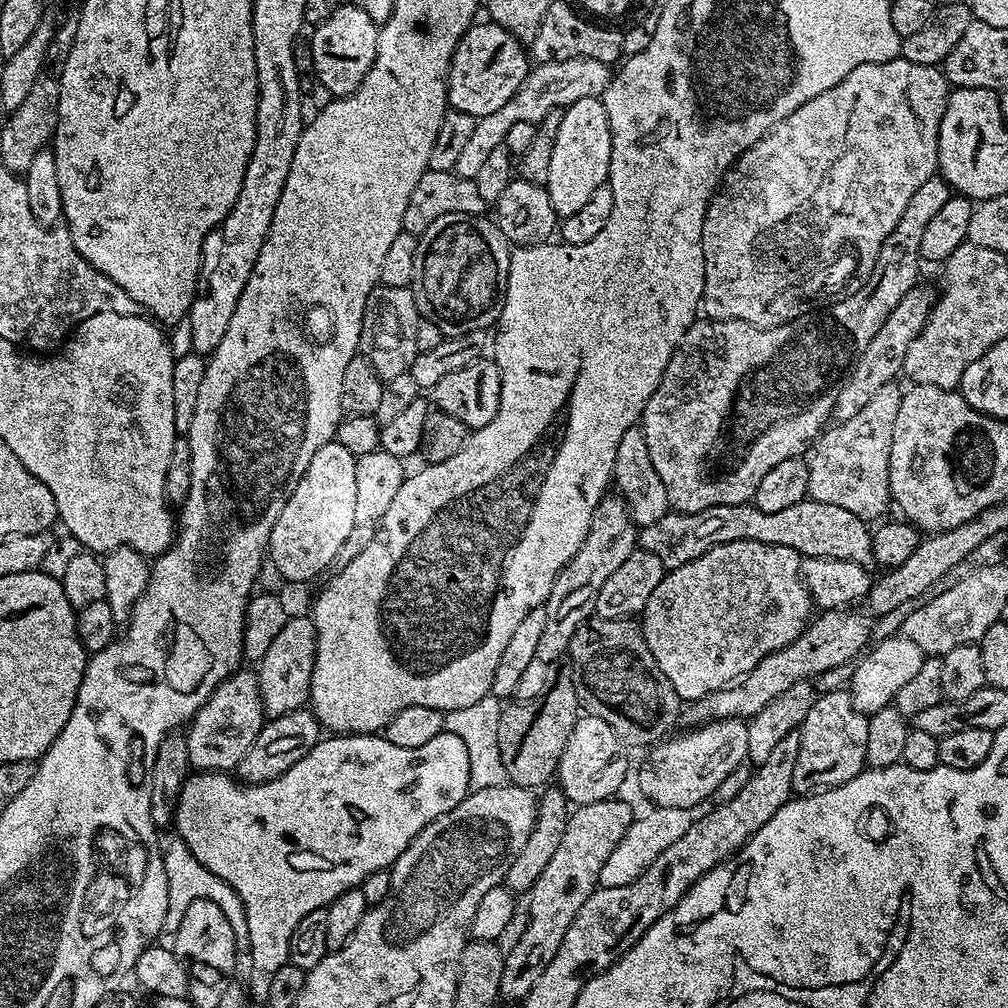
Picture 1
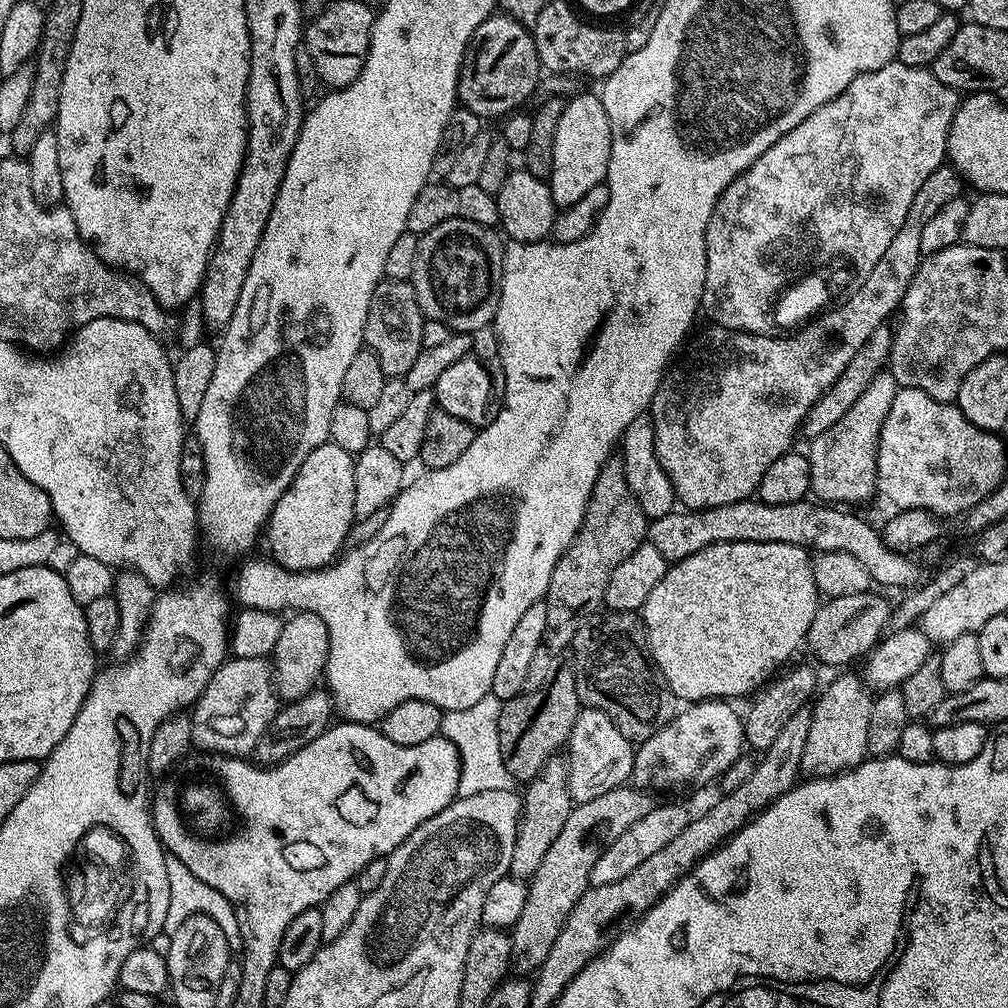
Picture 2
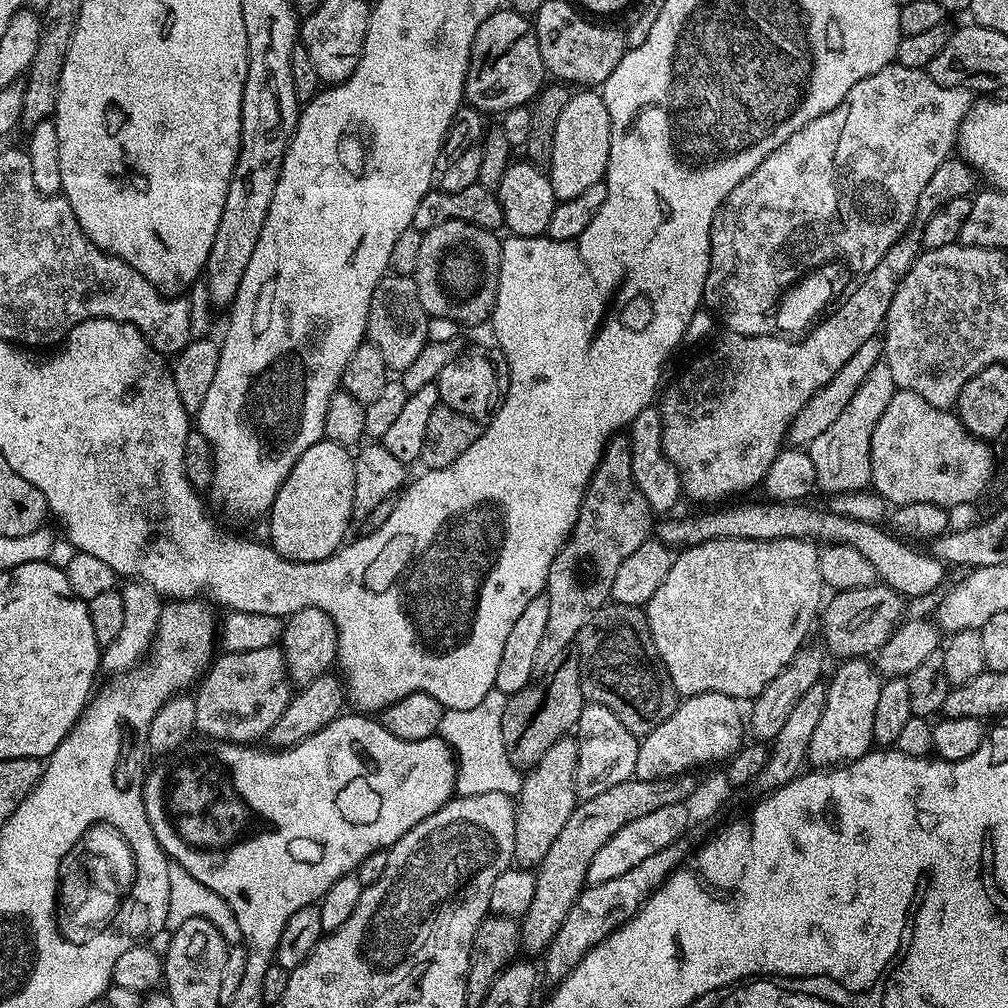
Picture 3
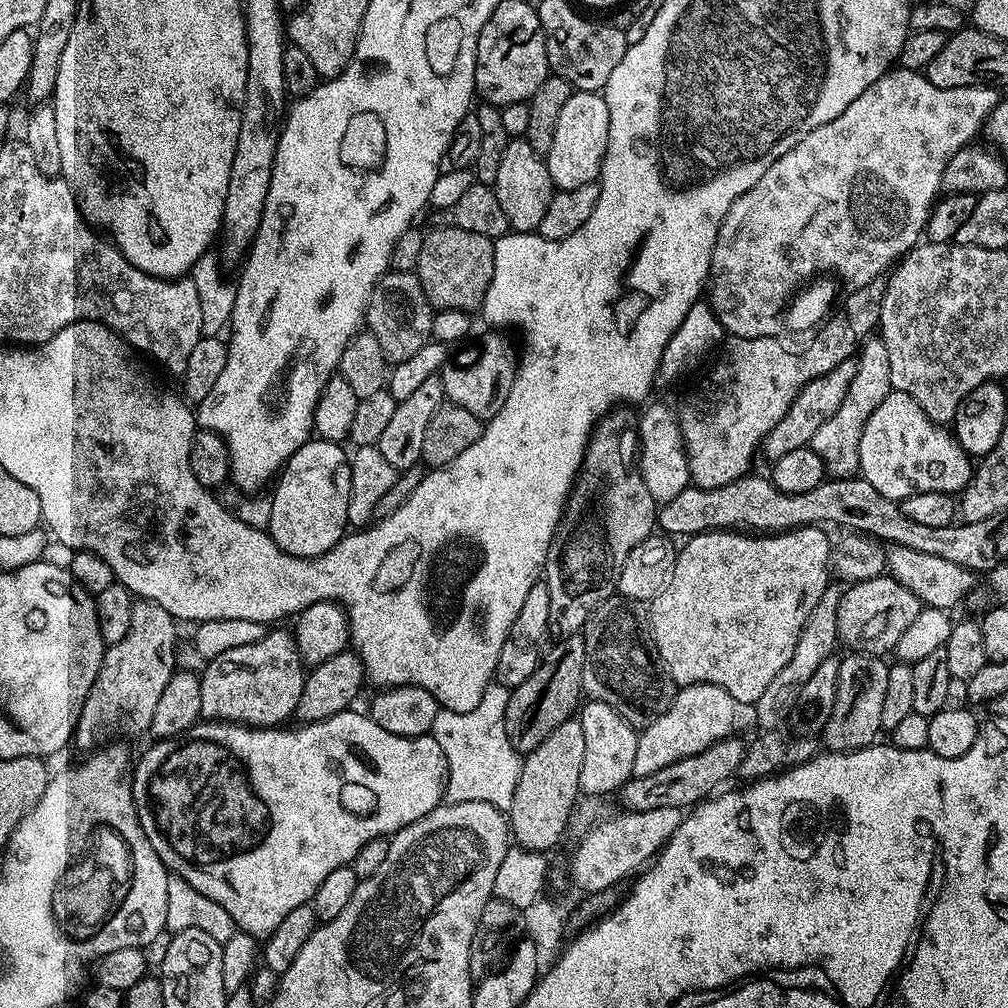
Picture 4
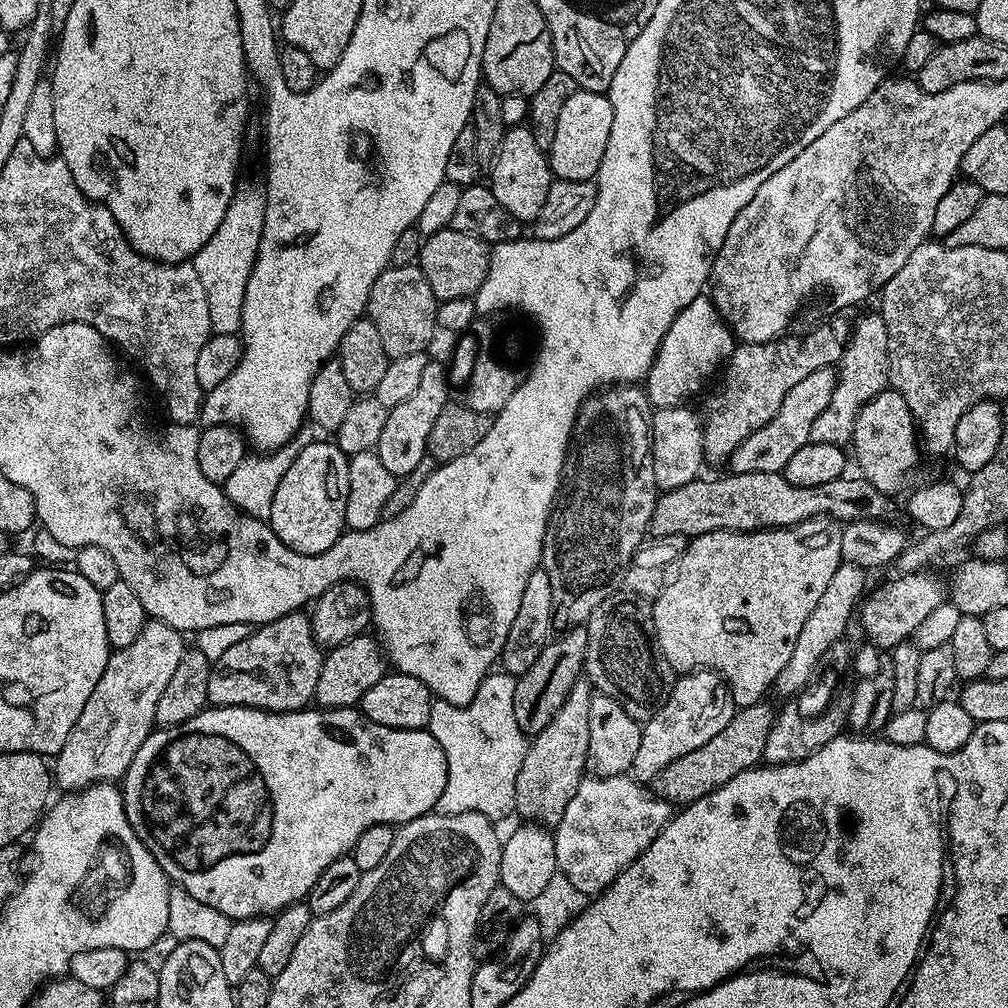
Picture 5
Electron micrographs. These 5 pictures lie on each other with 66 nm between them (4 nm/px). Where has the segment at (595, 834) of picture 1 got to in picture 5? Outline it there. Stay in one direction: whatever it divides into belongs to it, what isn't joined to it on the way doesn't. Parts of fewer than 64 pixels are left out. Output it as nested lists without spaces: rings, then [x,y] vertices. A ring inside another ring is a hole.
[[[761,702],[754,706],[746,706],[733,711],[730,722],[710,742],[684,754],[682,758],[666,766],[650,782],[650,790],[673,806],[692,804],[698,798],[726,786],[730,778],[738,778],[746,770],[757,767],[764,757],[766,738],[770,735],[770,728],[776,721],[777,709],[771,708],[768,702]]]

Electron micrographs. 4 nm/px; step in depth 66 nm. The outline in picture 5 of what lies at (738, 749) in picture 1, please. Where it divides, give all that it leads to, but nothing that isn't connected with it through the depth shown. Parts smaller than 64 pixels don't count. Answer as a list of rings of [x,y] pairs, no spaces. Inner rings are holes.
[[[707,670],[683,673],[673,683],[670,698],[661,706],[658,714],[643,721],[631,775],[641,782],[651,782],[666,766],[710,742],[710,738],[714,738],[714,734],[718,734],[726,722],[730,722],[733,711],[732,691],[724,683],[723,676]]]

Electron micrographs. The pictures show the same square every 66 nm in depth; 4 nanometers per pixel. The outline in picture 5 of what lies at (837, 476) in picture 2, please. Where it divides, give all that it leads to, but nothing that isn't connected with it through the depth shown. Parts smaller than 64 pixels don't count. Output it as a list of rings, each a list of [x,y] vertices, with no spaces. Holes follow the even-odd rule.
[[[872,310],[869,316],[858,319],[852,325],[852,334],[848,345],[838,361],[836,385],[831,395],[830,404],[814,421],[811,443],[834,444],[844,446],[854,434],[854,422],[860,408],[870,402],[879,392],[889,387],[888,382],[888,335],[886,322],[879,311]]]

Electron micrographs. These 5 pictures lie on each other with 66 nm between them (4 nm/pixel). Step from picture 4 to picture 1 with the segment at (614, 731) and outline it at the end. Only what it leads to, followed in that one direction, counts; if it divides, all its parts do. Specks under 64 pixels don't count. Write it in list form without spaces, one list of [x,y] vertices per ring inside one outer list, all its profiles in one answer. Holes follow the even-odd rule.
[[[587,714],[577,716],[574,730],[570,730],[570,738],[566,738],[566,746],[562,750],[558,769],[558,787],[564,793],[565,801],[579,806],[613,799],[628,776],[628,756],[624,751],[626,751],[624,741],[618,738],[618,734],[614,734],[614,730],[610,730],[608,723],[602,722],[602,718]]]

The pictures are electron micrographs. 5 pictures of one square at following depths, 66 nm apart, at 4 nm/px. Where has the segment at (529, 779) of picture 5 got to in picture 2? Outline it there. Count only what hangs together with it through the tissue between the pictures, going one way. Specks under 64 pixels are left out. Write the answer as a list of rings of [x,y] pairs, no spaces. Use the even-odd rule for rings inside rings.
[[[559,759],[548,761],[543,772],[527,785],[528,793],[522,796],[522,823],[520,833],[514,842],[514,858],[510,858],[508,867],[511,879],[528,882],[532,879],[542,858],[549,852],[550,846],[562,831],[566,818],[574,807],[572,795],[568,793],[568,770]]]

